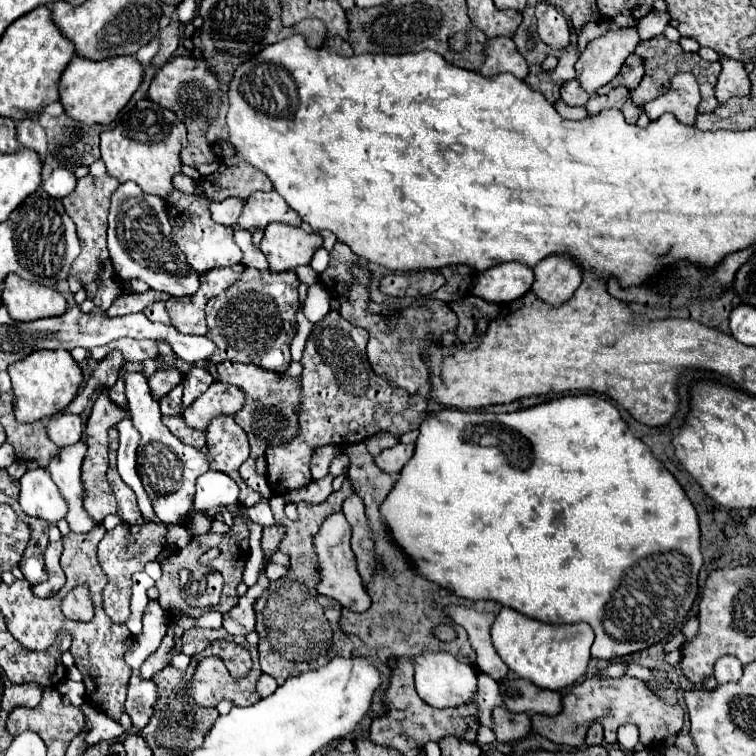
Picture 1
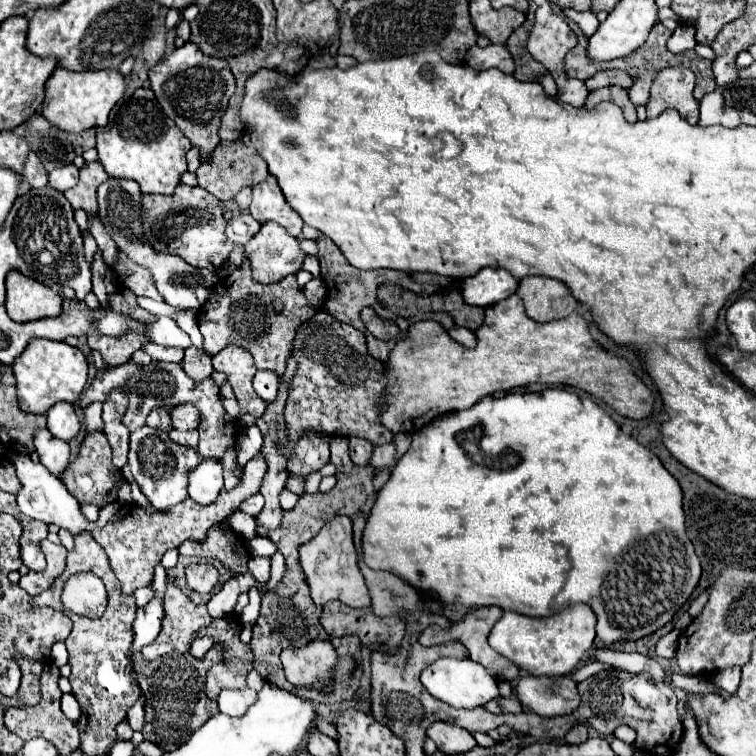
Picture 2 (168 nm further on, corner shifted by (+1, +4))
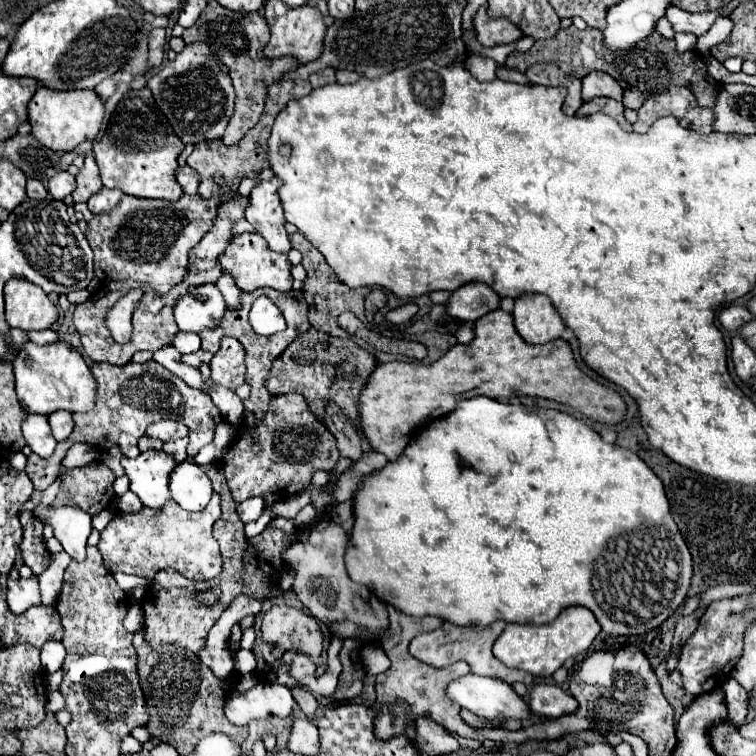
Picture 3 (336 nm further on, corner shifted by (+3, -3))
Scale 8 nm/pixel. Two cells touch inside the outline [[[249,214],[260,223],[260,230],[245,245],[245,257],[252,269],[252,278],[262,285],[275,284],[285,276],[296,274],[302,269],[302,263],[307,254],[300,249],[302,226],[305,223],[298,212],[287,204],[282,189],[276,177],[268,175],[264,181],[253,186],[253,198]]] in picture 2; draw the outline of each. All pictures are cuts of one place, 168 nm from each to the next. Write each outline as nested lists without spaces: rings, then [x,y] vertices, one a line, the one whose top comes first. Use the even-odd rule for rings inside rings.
[[[268,175],[253,186],[253,198],[247,211],[261,225],[268,221],[276,222],[291,237],[303,239],[302,226],[305,222],[287,204],[275,176]]]
[[[268,221],[260,225],[260,230],[245,245],[245,257],[252,269],[252,278],[262,285],[275,284],[285,276],[296,274],[302,269],[307,254],[300,249],[300,239],[287,234],[276,222]]]

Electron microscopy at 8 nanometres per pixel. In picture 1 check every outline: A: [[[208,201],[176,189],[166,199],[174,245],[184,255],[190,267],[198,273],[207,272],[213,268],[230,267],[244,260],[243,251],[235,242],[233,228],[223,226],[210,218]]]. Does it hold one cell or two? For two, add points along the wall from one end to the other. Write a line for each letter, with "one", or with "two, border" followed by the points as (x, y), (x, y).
A: one

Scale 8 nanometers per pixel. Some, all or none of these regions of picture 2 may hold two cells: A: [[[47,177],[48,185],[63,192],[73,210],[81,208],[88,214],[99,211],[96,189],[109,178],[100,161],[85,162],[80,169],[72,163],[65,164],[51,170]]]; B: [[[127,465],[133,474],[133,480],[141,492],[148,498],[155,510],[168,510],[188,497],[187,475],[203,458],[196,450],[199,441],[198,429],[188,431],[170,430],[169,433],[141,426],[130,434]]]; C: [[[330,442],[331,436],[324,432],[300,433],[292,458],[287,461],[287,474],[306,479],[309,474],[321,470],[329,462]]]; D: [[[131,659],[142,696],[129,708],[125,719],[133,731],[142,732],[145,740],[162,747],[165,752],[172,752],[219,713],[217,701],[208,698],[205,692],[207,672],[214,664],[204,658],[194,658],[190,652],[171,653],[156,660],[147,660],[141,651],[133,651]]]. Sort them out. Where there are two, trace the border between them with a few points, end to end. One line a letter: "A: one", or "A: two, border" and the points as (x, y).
A: two, border (79, 169), (77, 183), (63, 192)
B: two, border (168, 433), (169, 439), (176, 444), (186, 445), (195, 449)
C: one
D: two, border (142, 695), (144, 699), (144, 722), (141, 731)

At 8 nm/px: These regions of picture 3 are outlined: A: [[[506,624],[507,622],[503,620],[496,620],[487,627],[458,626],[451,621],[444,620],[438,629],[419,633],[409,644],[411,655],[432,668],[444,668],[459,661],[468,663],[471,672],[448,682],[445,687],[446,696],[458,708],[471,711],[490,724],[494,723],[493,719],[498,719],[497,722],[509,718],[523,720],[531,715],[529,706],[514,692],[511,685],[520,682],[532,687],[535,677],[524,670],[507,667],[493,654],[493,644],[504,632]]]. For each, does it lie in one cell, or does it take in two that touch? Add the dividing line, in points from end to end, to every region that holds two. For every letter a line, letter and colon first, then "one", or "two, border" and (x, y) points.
A: two, border (471, 672), (499, 678), (510, 686)

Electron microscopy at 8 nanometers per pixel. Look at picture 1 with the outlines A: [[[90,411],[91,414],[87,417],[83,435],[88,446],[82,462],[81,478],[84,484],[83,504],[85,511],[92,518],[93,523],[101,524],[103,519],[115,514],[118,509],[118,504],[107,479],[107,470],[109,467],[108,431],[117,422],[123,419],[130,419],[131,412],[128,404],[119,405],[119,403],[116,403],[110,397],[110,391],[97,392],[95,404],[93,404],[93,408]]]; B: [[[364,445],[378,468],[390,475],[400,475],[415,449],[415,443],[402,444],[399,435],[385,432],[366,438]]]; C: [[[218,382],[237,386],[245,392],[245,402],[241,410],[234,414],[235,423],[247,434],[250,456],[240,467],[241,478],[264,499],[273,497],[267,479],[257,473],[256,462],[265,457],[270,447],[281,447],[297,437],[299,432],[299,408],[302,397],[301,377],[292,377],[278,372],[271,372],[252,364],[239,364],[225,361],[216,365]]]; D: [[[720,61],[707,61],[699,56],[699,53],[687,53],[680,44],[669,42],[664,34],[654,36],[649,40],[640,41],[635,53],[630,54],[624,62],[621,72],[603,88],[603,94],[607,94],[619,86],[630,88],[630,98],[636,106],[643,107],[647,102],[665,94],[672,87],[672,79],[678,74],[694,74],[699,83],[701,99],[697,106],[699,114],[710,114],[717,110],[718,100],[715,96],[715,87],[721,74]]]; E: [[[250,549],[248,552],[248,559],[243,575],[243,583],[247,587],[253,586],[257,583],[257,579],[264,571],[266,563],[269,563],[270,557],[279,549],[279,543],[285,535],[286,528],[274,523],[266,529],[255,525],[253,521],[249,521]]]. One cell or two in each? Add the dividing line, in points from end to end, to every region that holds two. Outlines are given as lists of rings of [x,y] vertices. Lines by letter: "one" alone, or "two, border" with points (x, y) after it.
A: one
B: two, border (399, 443), (397, 442), (391, 447), (386, 447), (374, 458)
C: one
D: two, border (634, 53), (643, 61), (644, 73), (638, 84), (630, 89)
E: two, border (264, 529), (261, 535), (261, 547), (265, 563)

